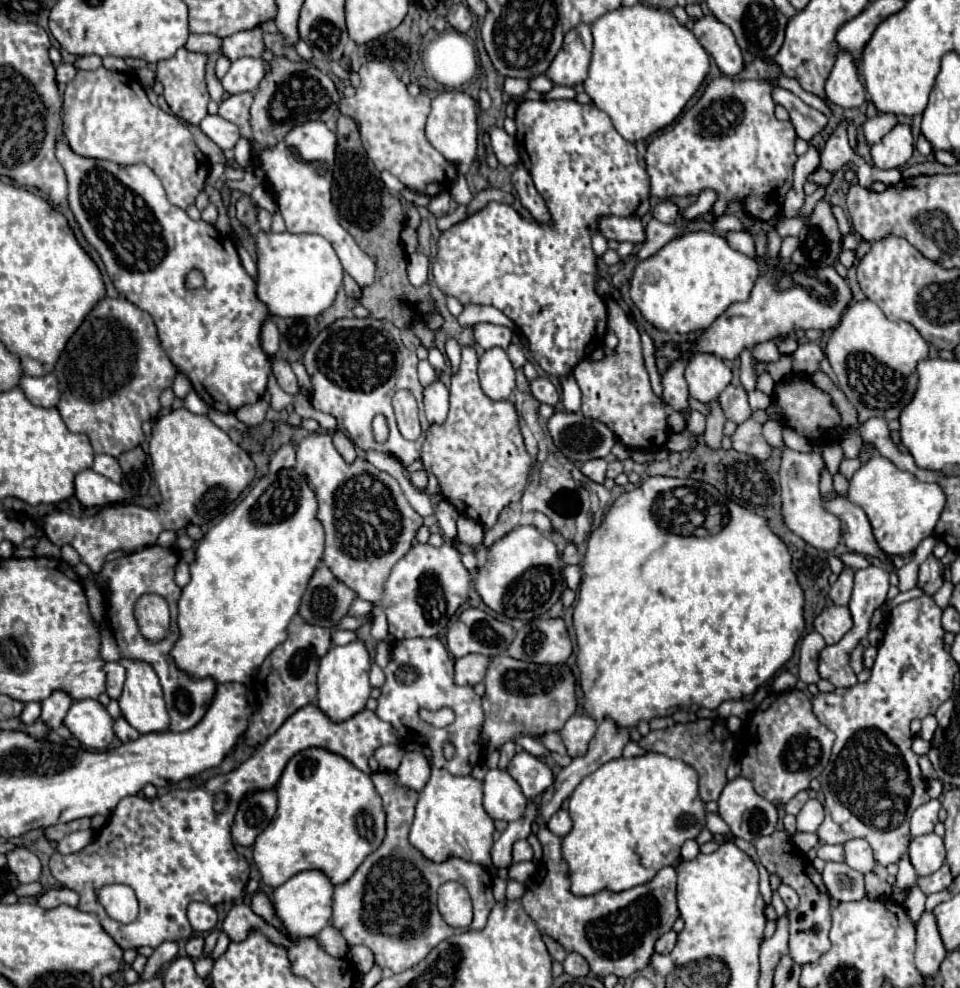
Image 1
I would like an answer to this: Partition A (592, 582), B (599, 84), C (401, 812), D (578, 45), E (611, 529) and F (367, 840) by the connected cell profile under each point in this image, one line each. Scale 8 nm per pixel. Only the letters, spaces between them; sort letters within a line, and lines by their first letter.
A E
B
C
D
F

